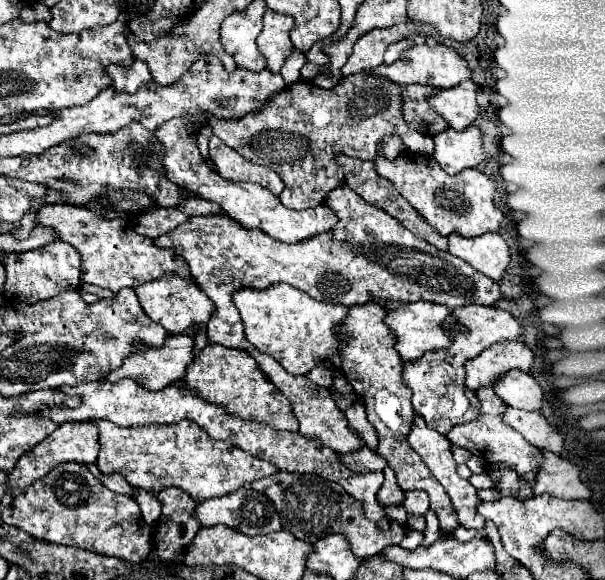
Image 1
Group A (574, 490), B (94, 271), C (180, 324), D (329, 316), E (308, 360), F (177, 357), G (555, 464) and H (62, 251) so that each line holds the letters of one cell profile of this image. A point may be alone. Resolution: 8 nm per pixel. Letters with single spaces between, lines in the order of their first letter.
A G
B
C
D E
F
H

